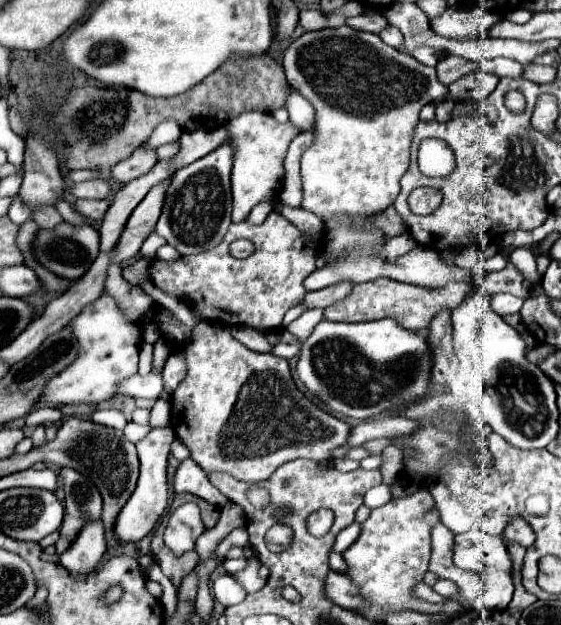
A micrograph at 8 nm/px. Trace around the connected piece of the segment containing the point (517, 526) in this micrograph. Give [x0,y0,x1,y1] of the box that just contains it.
[504,516,534,548]

